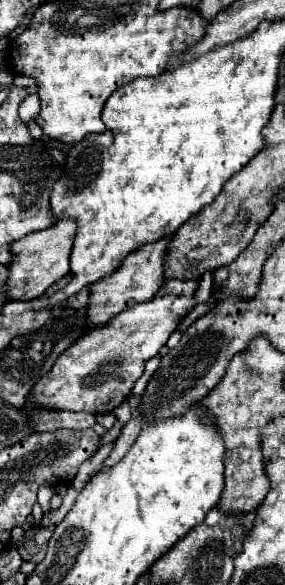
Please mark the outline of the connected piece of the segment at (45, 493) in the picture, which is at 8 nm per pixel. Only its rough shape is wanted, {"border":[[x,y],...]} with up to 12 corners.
{"border":[[54,487],[38,491],[38,503],[44,515],[52,511],[50,499],[56,493]]}

